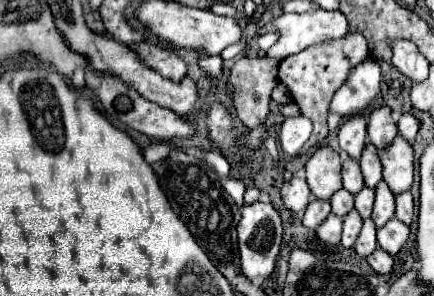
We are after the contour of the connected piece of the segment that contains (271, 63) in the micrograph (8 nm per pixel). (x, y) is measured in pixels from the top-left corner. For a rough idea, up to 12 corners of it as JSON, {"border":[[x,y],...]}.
{"border":[[241,57],[229,99],[249,129],[267,119],[279,59]]}

